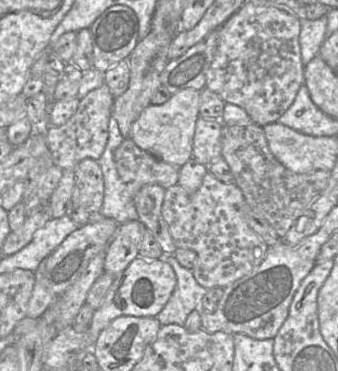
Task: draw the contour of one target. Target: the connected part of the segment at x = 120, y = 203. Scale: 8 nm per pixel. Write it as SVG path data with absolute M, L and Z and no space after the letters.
M111 116L105 150L97 160L103 173L104 199L100 214L119 224L139 220L133 198L127 192L114 161L115 150L125 140L117 121Z

